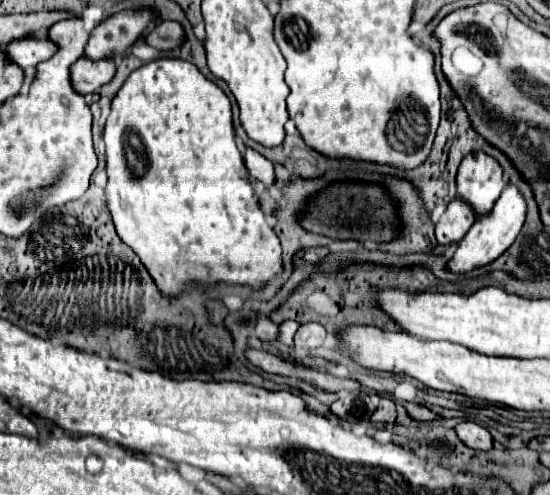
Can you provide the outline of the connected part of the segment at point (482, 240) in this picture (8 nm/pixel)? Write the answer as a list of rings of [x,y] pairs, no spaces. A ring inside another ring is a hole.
[[[515,184],[505,186],[503,194],[499,196],[497,204],[493,206],[493,212],[489,212],[489,216],[481,216],[481,220],[475,220],[475,224],[469,228],[465,238],[459,242],[459,248],[455,250],[453,258],[449,260],[449,268],[453,272],[469,272],[477,266],[485,266],[485,264],[493,262],[495,258],[499,258],[521,232],[525,216],[527,216],[527,202],[525,202],[521,190]]]

